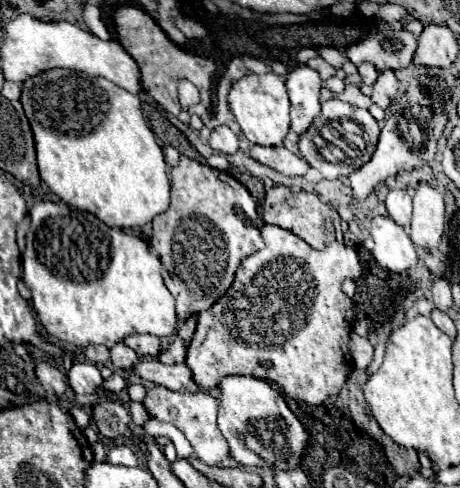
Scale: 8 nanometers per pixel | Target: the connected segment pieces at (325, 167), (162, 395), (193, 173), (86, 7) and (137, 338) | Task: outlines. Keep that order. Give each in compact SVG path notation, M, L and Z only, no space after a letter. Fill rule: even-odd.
M358 109L358 115L360 115L360 119L356 125L358 125L360 139L358 141L344 141L344 151L340 155L338 155L338 151L334 151L334 161L322 157L320 149L314 149L314 141L312 141L312 133L316 131L314 127L300 135L300 141L298 141L300 155L308 161L310 167L318 169L324 175L324 179L348 177L350 173L354 173L358 167L362 167L372 157L376 143L378 143L380 129L368 111ZM362 125L374 125L374 129L370 129L370 127L366 129Z
M150 387L146 391L146 399L142 401L148 415L176 425L190 445L196 451L196 457L208 465L220 465L228 457L228 443L224 435L216 427L216 413L218 413L218 399L214 399L208 393L182 393L182 391L170 391L166 387Z
M184 155L180 157L180 165L170 171L170 177L172 177L170 207L154 217L152 221L154 235L150 239L150 247L154 253L158 253L162 261L164 283L176 299L176 317L184 321L194 313L210 309L232 285L234 271L238 269L242 259L264 249L264 241L260 237L260 229L256 227L258 205L248 193L248 189L240 185L234 177L230 177L224 171L202 165L198 161L192 161Z
M82 3L82 19L84 23L88 25L88 29L100 37L100 39L110 39L110 33L106 29L106 25L102 23L102 17L100 17L100 9L90 5L90 3Z
M132 335L132 337L126 337L124 343L128 347L132 347L140 357L152 357L154 359L162 351L160 339L156 335Z

